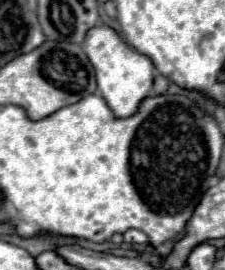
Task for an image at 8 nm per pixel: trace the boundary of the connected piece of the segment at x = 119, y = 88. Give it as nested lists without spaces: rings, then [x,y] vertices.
[[[95,27],[89,31],[89,39],[83,43],[83,51],[89,55],[89,61],[95,67],[97,75],[97,91],[107,101],[109,109],[117,119],[131,117],[139,111],[143,99],[151,95],[155,65],[147,55],[141,55],[133,47],[129,47],[111,27]]]

